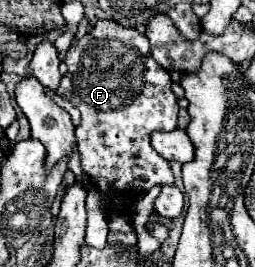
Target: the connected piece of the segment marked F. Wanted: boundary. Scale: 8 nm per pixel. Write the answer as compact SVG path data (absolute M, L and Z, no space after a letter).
M105 19L97 21L87 35L71 43L65 63L69 65L69 73L61 79L59 95L71 101L81 111L83 121L77 127L81 169L91 177L91 181L101 189L105 197L105 215L109 221L109 243L135 247L137 235L133 231L129 203L137 199L139 193L147 193L155 185L173 185L173 173L169 163L159 153L155 153L149 141L149 135L157 129L159 131L177 129L179 107L171 91L171 77L161 65L157 65L157 61L153 61L149 51L149 41L143 33Z

